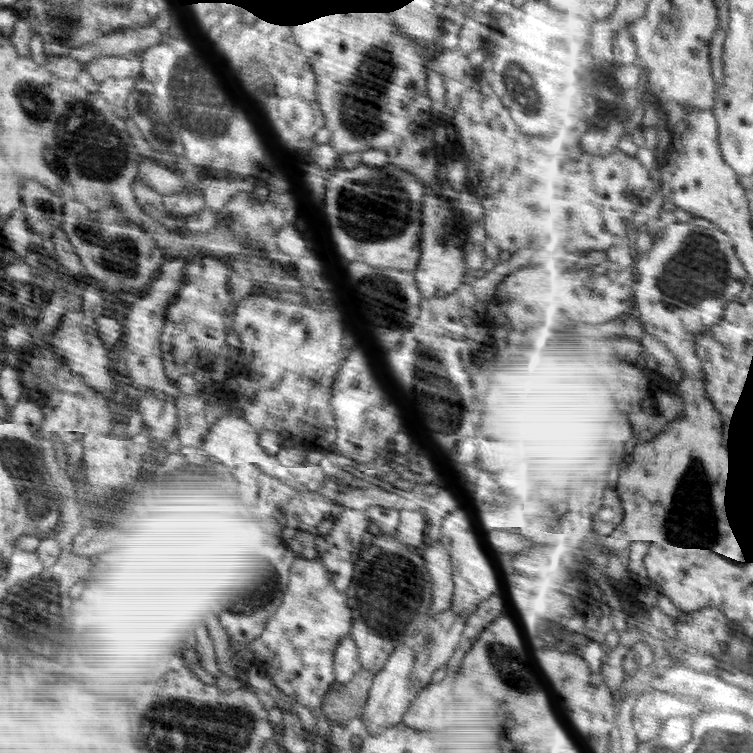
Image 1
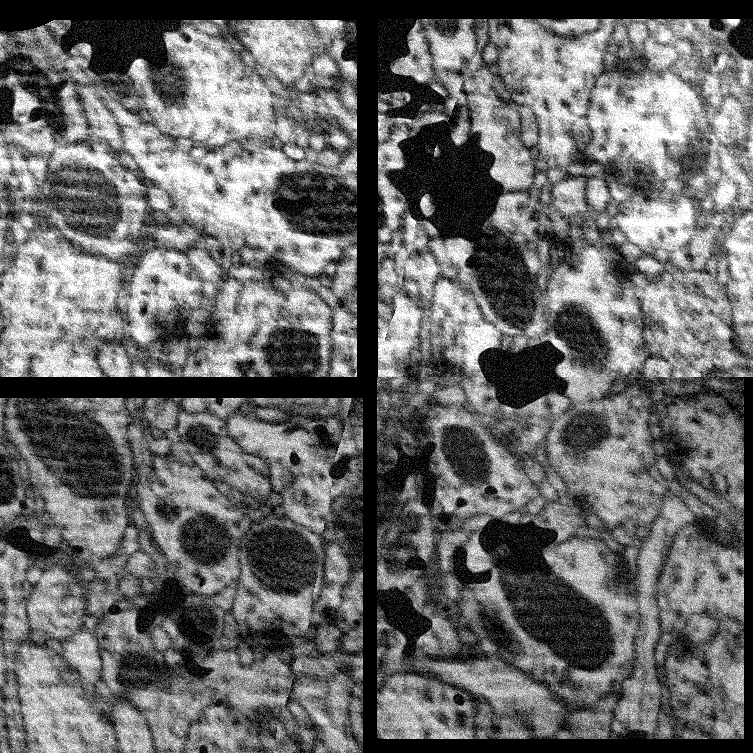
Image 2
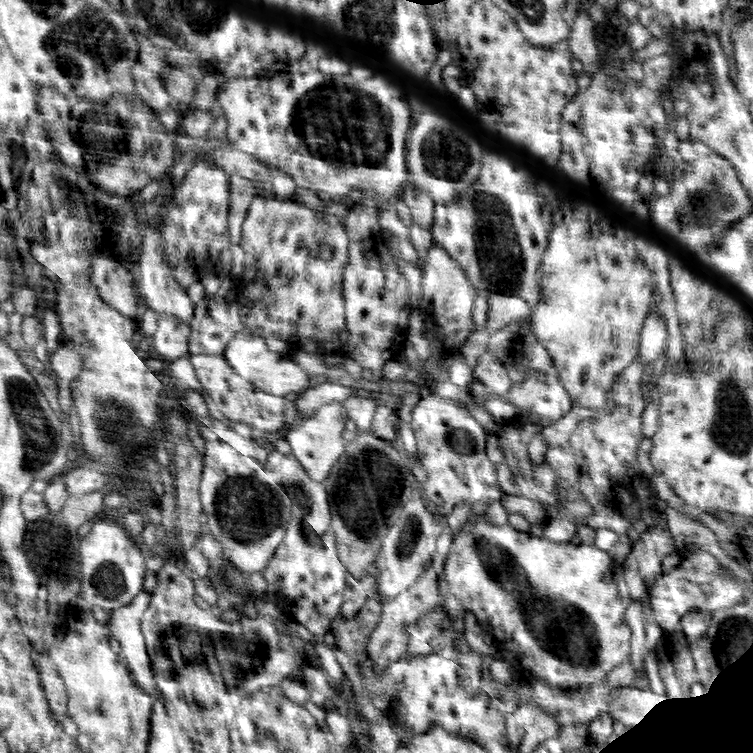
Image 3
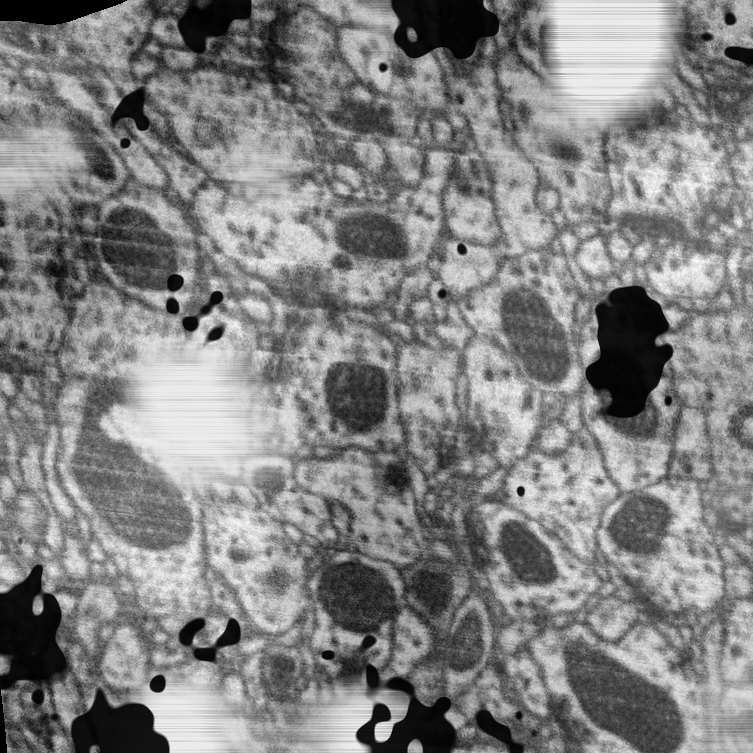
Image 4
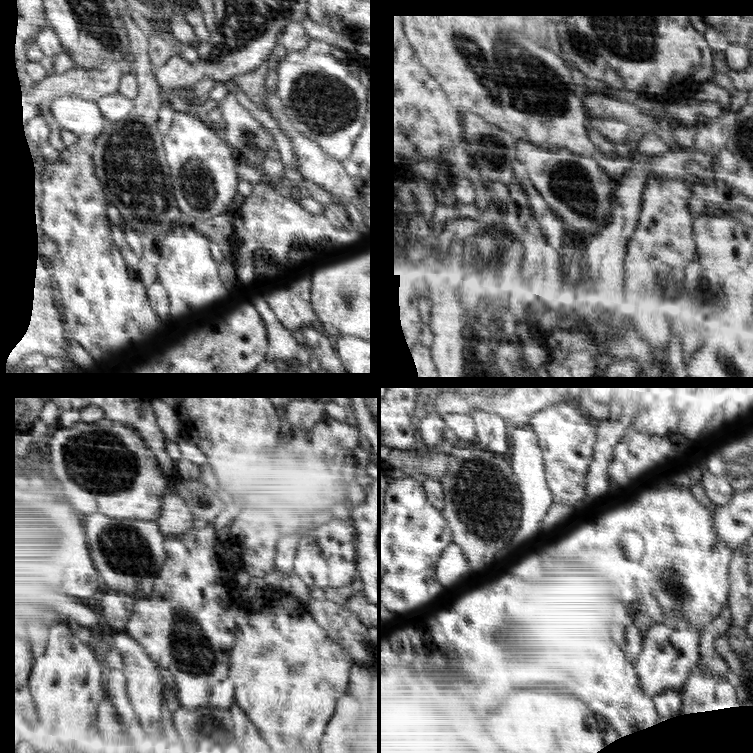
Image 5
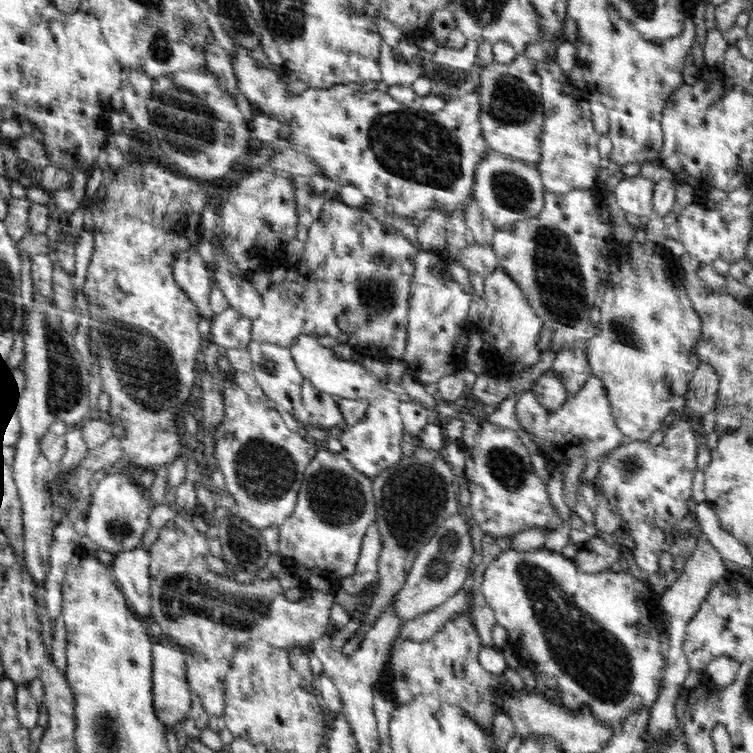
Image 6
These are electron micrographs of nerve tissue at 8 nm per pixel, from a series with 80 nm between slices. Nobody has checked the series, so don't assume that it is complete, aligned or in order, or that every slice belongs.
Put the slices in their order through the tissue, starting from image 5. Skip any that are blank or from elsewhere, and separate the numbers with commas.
5, 1, 3, 6, 2, 4

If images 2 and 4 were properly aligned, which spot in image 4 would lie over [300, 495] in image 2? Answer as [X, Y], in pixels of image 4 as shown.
[369, 530]

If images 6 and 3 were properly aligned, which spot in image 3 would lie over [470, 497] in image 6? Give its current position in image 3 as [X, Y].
[426, 483]

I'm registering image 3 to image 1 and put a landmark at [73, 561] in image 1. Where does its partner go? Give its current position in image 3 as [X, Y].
[83, 494]

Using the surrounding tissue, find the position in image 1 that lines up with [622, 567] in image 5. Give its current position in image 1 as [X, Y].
[541, 725]

